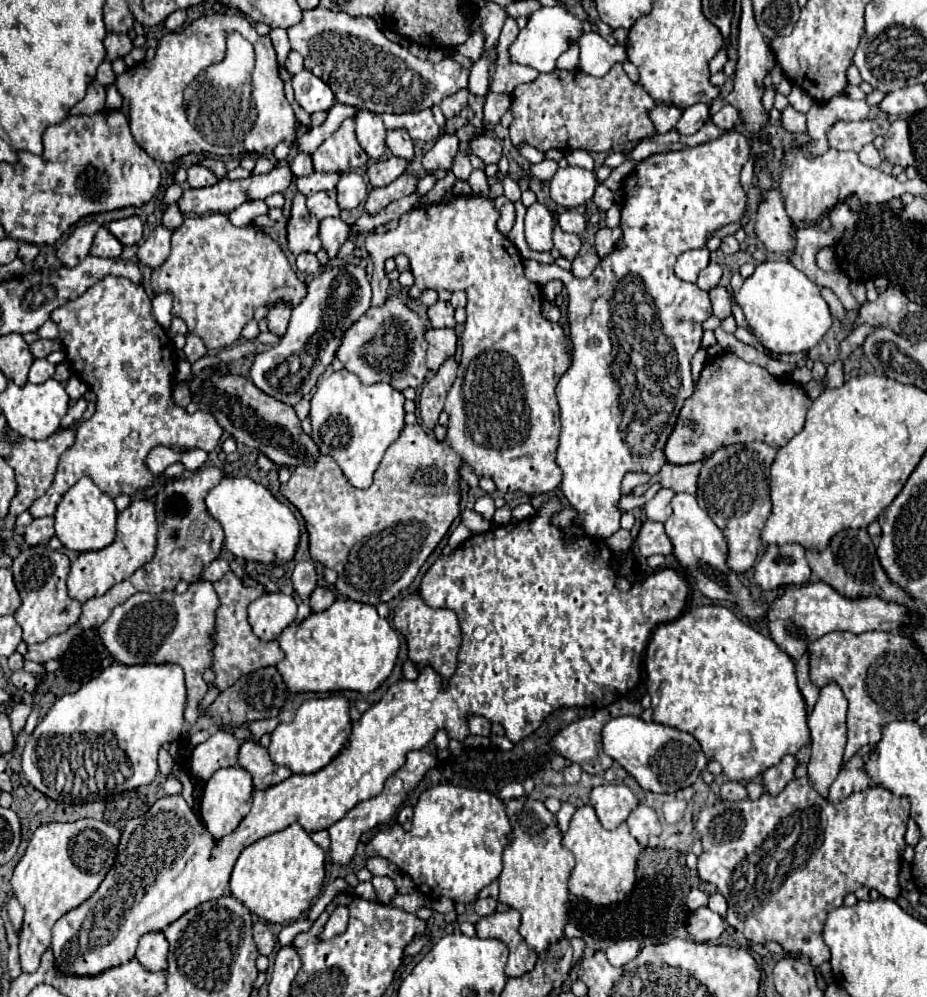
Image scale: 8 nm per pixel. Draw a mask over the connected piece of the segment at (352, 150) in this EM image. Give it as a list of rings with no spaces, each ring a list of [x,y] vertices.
[[[346,118],[340,128],[326,138],[318,150],[312,154],[314,170],[316,172],[352,172],[368,162],[368,154],[356,140],[354,122],[352,118]]]

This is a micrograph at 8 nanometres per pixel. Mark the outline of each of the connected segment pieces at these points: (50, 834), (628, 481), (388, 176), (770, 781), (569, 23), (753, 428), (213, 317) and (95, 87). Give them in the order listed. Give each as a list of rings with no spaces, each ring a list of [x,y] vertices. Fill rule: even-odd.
[[[80,818],[76,822],[48,822],[32,834],[26,854],[14,868],[14,896],[26,910],[20,930],[20,964],[22,972],[36,972],[40,956],[50,946],[52,926],[62,914],[88,900],[114,864],[120,830],[112,824]]]
[[[628,472],[622,480],[622,494],[630,494],[636,486],[646,484],[650,480],[650,476],[646,472]]]
[[[392,156],[390,160],[378,160],[374,164],[368,166],[366,174],[368,174],[368,182],[372,186],[388,186],[390,182],[394,182],[406,168],[406,160],[400,160],[396,156]]]
[[[784,756],[780,764],[768,768],[762,774],[766,794],[770,794],[770,796],[780,794],[784,790],[784,786],[794,778],[794,768],[796,768],[796,758],[794,756]]]
[[[542,6],[538,12],[534,12],[528,18],[526,28],[520,30],[516,40],[510,44],[510,48],[508,48],[510,62],[530,66],[538,72],[552,72],[558,56],[568,48],[568,38],[578,40],[580,34],[582,34],[582,20],[580,18],[566,12],[562,6],[554,6],[554,8]]]
[[[732,352],[710,358],[696,382],[694,394],[686,398],[676,426],[664,446],[664,458],[670,464],[692,464],[708,458],[718,448],[746,442],[766,442],[772,448],[784,446],[804,428],[806,412],[812,400],[804,388],[790,380],[790,386],[768,374],[764,368],[744,362]]]
[[[212,212],[208,216],[188,216],[184,218],[182,226],[178,226],[172,232],[172,252],[168,260],[152,270],[150,276],[150,290],[154,294],[170,292],[174,300],[172,316],[178,316],[186,322],[188,332],[202,338],[206,348],[224,348],[230,346],[240,338],[242,328],[248,320],[252,320],[254,310],[262,304],[282,300],[290,306],[296,306],[300,298],[306,294],[306,284],[298,280],[294,270],[290,268],[288,258],[280,250],[280,246],[264,232],[254,230],[252,226],[238,228],[228,218],[222,218],[226,214]]]
[[[94,80],[88,86],[86,96],[70,110],[70,114],[96,114],[104,110],[104,102],[106,102],[106,88]]]

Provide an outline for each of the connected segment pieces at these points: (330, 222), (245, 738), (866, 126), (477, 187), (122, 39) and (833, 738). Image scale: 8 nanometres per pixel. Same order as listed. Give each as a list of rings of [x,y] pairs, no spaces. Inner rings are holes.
[[[324,218],[320,220],[320,240],[322,246],[328,250],[328,256],[334,258],[340,246],[346,242],[350,226],[342,218]]]
[[[234,726],[230,732],[236,734],[236,738],[242,740],[242,746],[240,746],[240,766],[252,774],[256,790],[266,790],[266,788],[274,786],[274,784],[286,780],[292,774],[286,766],[276,766],[270,760],[268,750],[254,742],[254,736],[250,734],[248,728]]]
[[[886,118],[862,120],[862,122],[836,122],[828,132],[828,144],[836,150],[858,152],[864,144],[876,136],[886,136],[890,122]]]
[[[474,170],[468,184],[470,184],[470,188],[474,192],[480,192],[480,196],[490,198],[490,194],[488,194],[488,178],[486,178],[486,174],[482,170]]]
[[[108,34],[104,40],[106,46],[106,60],[114,62],[116,58],[124,58],[134,46],[126,34]]]
[[[830,682],[820,690],[818,702],[808,718],[808,726],[812,732],[812,756],[808,762],[808,780],[812,788],[824,798],[828,796],[828,788],[836,780],[842,768],[842,754],[846,746],[846,708],[848,708],[848,702],[844,692],[836,682]]]

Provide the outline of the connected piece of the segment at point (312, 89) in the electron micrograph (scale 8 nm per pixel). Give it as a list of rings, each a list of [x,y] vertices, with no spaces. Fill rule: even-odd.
[[[302,70],[292,78],[294,86],[294,98],[296,102],[308,112],[314,114],[318,110],[330,110],[334,100],[334,94],[326,82],[316,78],[310,70]]]

